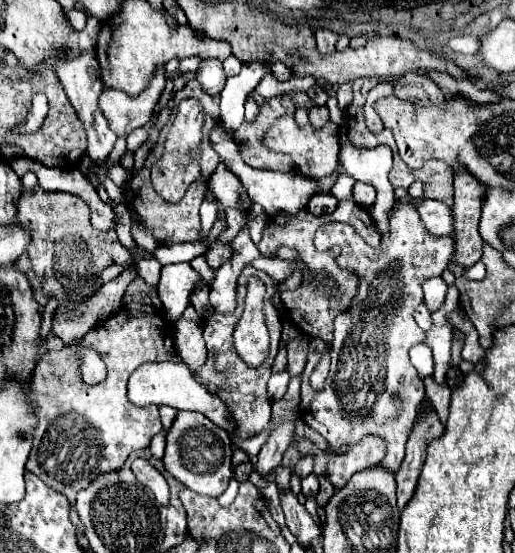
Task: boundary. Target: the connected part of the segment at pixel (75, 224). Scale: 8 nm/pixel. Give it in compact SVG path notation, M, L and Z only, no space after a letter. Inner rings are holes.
M41 187L23 191L17 203L17 219L33 227L33 243L27 247L33 271L43 281L45 295L57 297L59 305L93 295L93 279L103 267L121 265L131 259L131 251L119 243L115 231L97 231L91 225L91 209L77 195L63 191L47 193Z

